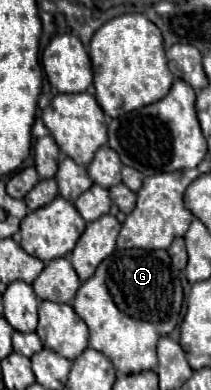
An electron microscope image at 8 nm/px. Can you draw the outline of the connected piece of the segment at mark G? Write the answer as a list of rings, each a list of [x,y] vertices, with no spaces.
[[[115,250],[107,256],[95,270],[95,274],[79,288],[73,310],[89,328],[89,346],[103,352],[111,358],[113,366],[123,374],[133,374],[141,370],[153,370],[157,366],[157,340],[169,334],[177,322],[183,302],[183,288],[181,282],[171,272],[171,258],[167,250]]]

